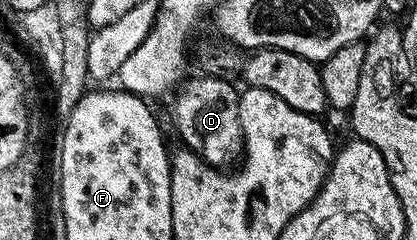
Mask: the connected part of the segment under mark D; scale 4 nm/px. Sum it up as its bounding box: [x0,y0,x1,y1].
[172,75,244,170]

